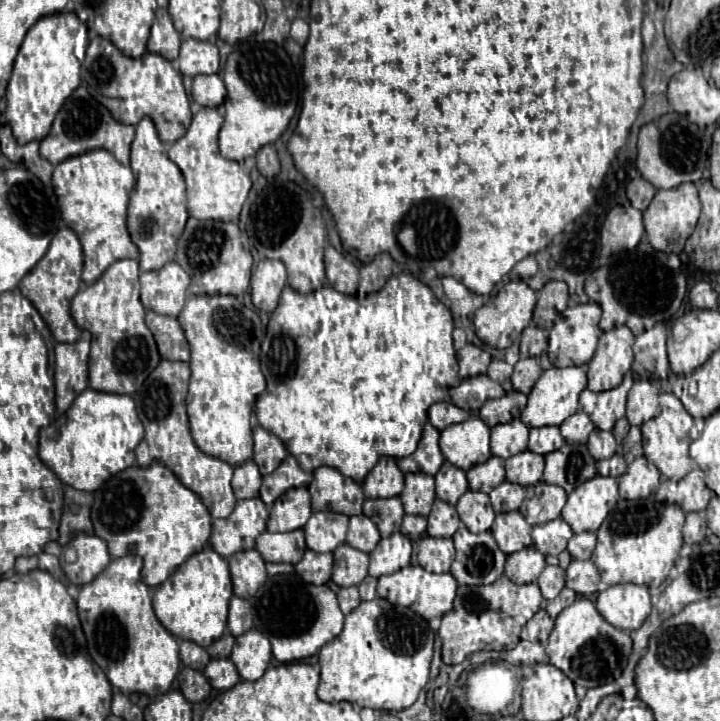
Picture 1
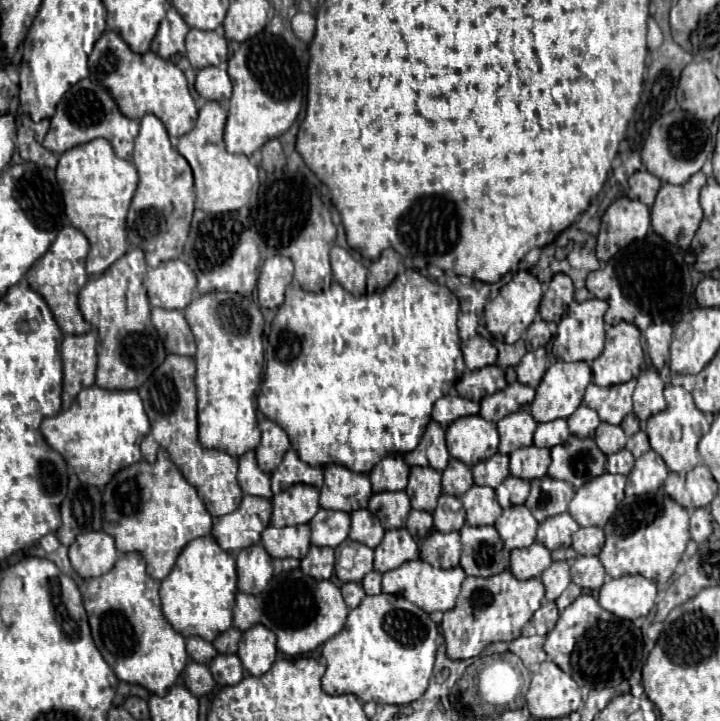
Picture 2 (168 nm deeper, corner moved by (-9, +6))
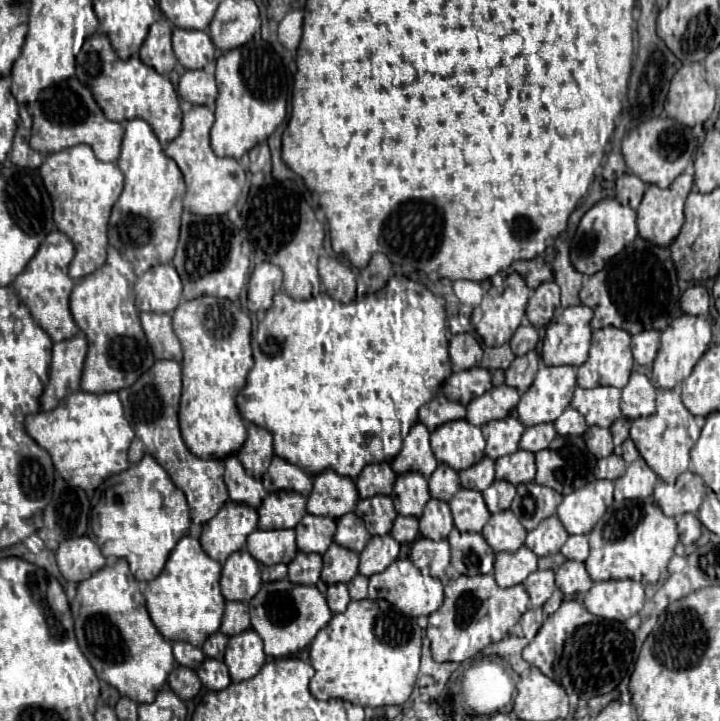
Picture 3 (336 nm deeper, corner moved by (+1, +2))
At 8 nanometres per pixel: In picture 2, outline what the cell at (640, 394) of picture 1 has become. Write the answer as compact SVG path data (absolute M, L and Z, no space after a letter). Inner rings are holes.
M654 369L642 371L634 391L634 413L642 425L646 423L648 417L666 409L666 399L662 393L664 393L664 383L660 375Z

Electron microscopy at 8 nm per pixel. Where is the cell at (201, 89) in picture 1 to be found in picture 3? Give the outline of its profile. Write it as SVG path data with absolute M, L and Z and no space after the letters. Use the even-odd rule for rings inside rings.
M196 69L196 71L186 71L180 77L178 93L184 101L190 101L192 105L206 105L208 109L214 109L218 87L214 75L206 73L204 69Z

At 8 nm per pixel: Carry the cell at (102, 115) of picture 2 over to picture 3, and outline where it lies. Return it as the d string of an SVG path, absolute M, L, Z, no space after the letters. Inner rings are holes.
M76 77L44 89L40 99L34 103L32 119L34 119L34 125L32 125L30 147L42 155L50 155L50 153L86 143L92 147L94 155L100 161L116 161L120 157L124 127L104 117L90 89L84 87Z

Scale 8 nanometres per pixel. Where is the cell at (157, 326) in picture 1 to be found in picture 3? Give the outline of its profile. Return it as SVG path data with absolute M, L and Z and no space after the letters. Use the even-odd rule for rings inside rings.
M140 313L142 329L146 333L148 345L156 359L182 361L182 347L172 329L172 317L168 313Z

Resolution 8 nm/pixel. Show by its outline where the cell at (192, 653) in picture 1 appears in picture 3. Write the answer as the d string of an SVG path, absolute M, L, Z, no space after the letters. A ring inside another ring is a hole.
M176 641L174 643L174 657L180 665L190 667L190 669L198 669L198 665L202 665L202 661L206 659L200 647L194 647L186 641Z

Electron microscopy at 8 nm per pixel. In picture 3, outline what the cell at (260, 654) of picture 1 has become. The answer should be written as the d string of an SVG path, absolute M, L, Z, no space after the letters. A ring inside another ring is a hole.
M246 629L230 637L224 663L228 665L230 677L234 681L244 681L244 679L254 677L258 669L262 669L264 661L266 661L264 645L258 633L254 633L254 629Z

